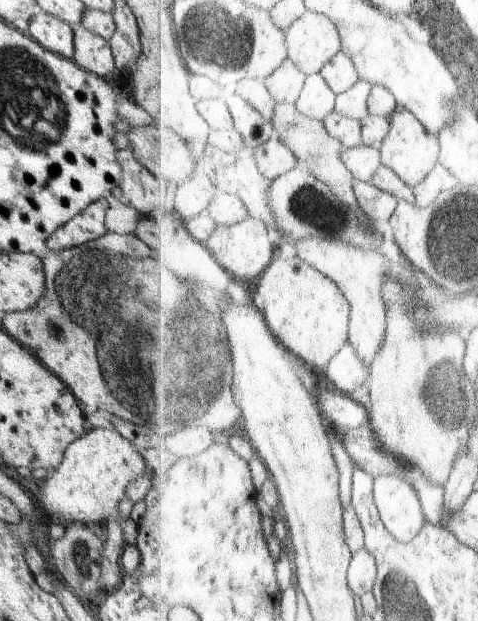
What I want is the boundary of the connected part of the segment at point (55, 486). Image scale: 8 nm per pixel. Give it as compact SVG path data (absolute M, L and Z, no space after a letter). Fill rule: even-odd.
M90 427L85 435L69 444L69 447L64 451L59 467L46 477L41 491L39 491L39 501L43 503L53 521L63 525L68 523L87 524L108 519L111 515L120 520L127 511L125 503L127 486L145 471L146 463L143 456L117 430Z

